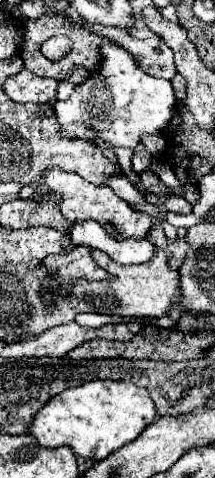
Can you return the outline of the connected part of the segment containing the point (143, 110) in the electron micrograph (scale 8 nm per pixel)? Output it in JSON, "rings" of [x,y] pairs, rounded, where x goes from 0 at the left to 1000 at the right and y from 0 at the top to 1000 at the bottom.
{"rings":[[[479,82],[470,111],[470,144],[433,153],[377,182],[349,182],[330,207],[256,215],[265,253],[312,287],[386,287],[395,295],[460,287],[516,303],[628,312],[656,299],[656,282],[749,278],[805,245],[814,195],[795,169],[665,153],[619,115],[535,94],[516,82]]]}

